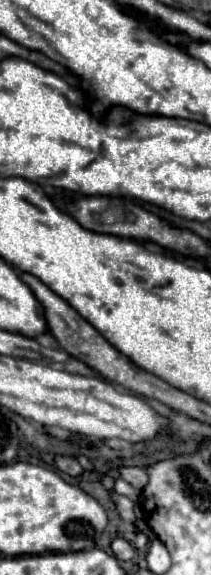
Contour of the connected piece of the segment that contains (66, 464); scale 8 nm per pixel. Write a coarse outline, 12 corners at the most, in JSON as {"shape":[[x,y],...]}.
{"shape":[[56,455],[54,463],[60,471],[72,475],[82,473],[74,457]]}

